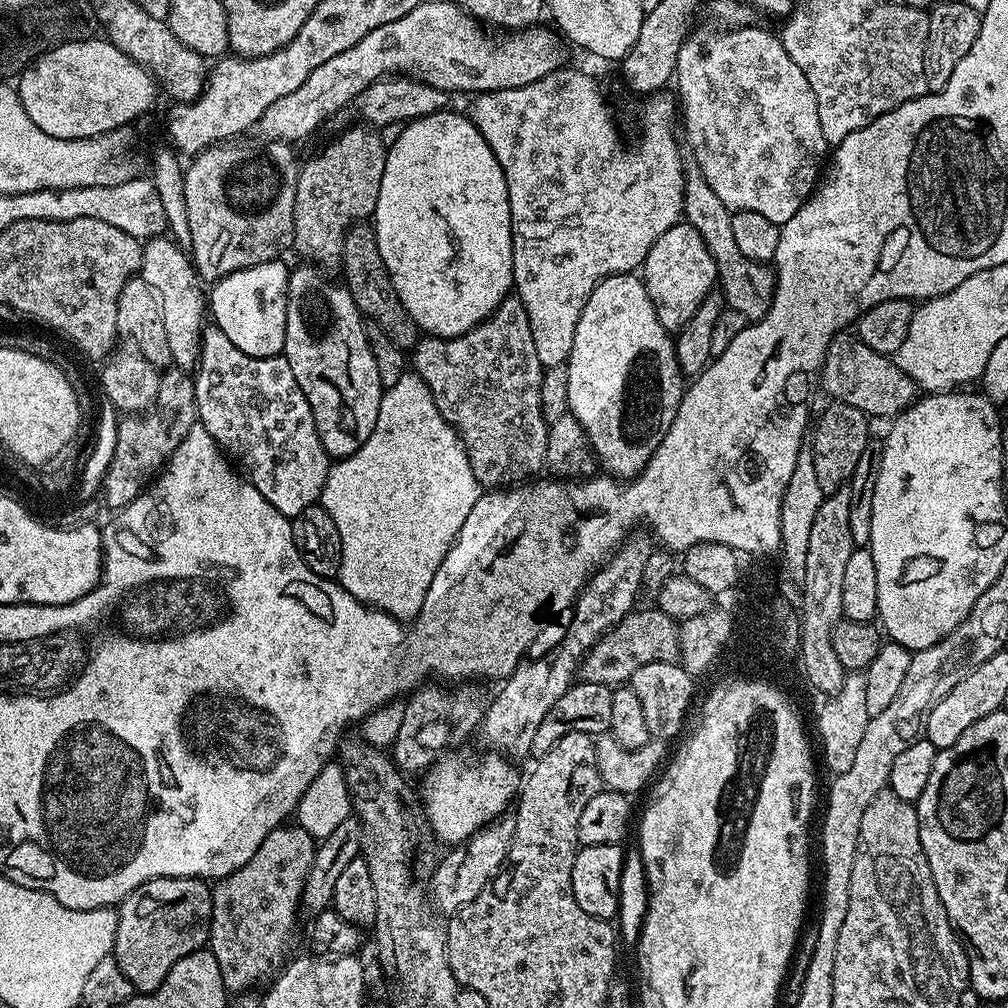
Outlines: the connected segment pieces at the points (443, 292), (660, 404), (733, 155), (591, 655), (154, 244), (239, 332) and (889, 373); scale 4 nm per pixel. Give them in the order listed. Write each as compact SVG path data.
M453 110L435 112L429 116L419 116L416 120L407 121L401 127L399 136L391 141L384 157L384 173L382 186L378 190L378 202L374 213L374 227L378 238L378 250L382 254L382 262L392 279L394 290L402 302L402 306L410 314L421 333L429 336L441 336L444 340L453 340L456 336L466 334L474 326L492 314L503 302L505 296L513 291L512 283L512 219L510 218L510 202L506 178L502 174L502 166L498 166L498 158L482 138L482 134L467 116L459 116Z
M639 275L608 276L590 294L574 330L574 346L566 367L568 412L578 418L599 467L616 478L637 476L658 450L666 430L670 430L686 387L673 337L658 322L654 302Z
M749 26L746 28L729 28L720 32L696 32L693 31L685 40L684 45L678 50L678 62L674 73L674 88L680 91L678 104L682 109L682 132L688 135L688 144L692 147L692 156L696 159L699 175L710 182L710 190L722 198L722 202L732 212L742 210L754 210L754 214L762 214L770 218L770 222L782 225L807 202L812 195L818 181L822 176L822 169L826 164L830 146L822 134L822 125L818 122L818 102L814 98L814 90L810 90L810 82L806 82L806 74L794 63L794 58L786 54L779 35L775 31L767 32L764 28Z
M655 606L633 610L603 636L584 657L578 672L586 684L624 686L638 666L650 666L659 660L675 661L680 655L680 629L677 621Z
M167 235L155 237L144 244L144 265L139 276L162 298L162 319L166 325L166 338L170 342L172 364L185 370L195 369L200 362L200 337L206 327L206 292L196 274L196 265L186 255L185 249Z
M277 258L231 272L211 285L212 292L210 288L210 316L216 319L213 320L215 327L220 328L242 354L250 354L253 358L264 360L267 356L281 355L284 350L290 268L282 261Z
M837 334L830 342L828 352L824 355L824 364L820 368L818 384L819 387L824 387L826 395L832 396L828 398L841 404L854 406L858 410L862 410L864 415L869 418L875 418L875 416L895 418L911 407L917 399L918 389L915 382L898 367L895 359L889 358L885 353L870 350L870 346L860 343L855 335L844 335L848 334Z

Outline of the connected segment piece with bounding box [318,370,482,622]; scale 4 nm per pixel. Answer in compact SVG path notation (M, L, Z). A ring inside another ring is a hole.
M408 370L394 386L384 388L384 397L378 406L378 422L374 422L374 430L366 442L354 454L337 459L329 467L328 477L324 483L324 489L318 501L320 507L324 508L330 518L334 518L334 526L338 526L338 538L340 539L340 567L338 569L338 583L341 588L345 588L355 600L361 600L370 608L377 608L379 612L385 612L396 617L401 622L411 621L422 610L422 602L426 598L426 590L430 582L434 582L434 574L438 574L438 566L442 566L442 558L450 550L450 546L456 541L462 530L462 522L466 522L466 514L474 510L474 502L482 495L482 489L478 478L474 478L474 470L470 470L468 455L464 449L464 444L460 441L460 436L456 429L442 418L438 406L434 402L432 393L422 378L416 375L415 371Z

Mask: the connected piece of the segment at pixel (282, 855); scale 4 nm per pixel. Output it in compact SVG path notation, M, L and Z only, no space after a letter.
M281 826L266 834L246 866L211 885L212 917L207 947L218 958L218 970L222 970L222 982L229 993L244 994L255 989L252 987L259 980L267 981L285 959L284 951L296 928L296 912L301 911L302 890L317 845L306 830L288 827Z

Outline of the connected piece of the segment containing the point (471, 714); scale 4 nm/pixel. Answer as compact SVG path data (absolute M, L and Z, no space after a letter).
M421 686L407 697L402 714L402 726L398 726L396 740L390 746L390 759L393 764L404 774L417 772L423 774L445 755L447 748L452 748L455 744L460 744L472 731L481 727L484 718L486 700L480 696L471 696L468 692L451 692L451 687L428 688Z

